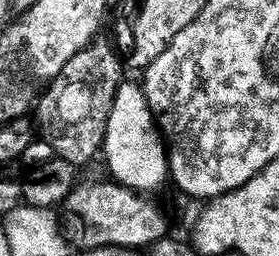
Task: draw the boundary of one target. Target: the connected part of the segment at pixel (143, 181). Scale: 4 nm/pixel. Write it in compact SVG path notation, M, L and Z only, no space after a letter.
M141 83L119 84L114 95L114 105L108 116L101 155L106 156L106 168L111 172L107 173L126 188L132 188L143 194L154 194L162 183L167 183L166 141L157 120L154 119L154 111L148 106Z

